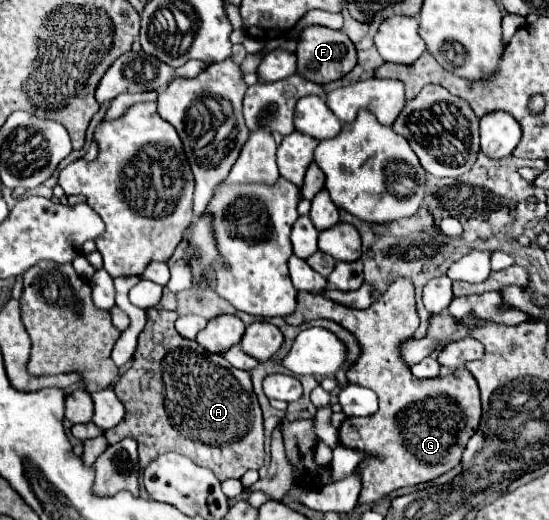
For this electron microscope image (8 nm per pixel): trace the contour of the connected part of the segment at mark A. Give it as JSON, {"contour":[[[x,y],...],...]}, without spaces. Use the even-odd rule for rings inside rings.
{"contour":[[[147,309],[147,325],[139,335],[139,345],[133,357],[133,365],[127,373],[123,373],[113,387],[119,401],[125,407],[125,419],[105,431],[107,441],[119,443],[125,437],[133,437],[139,443],[139,465],[145,469],[151,459],[161,453],[181,453],[195,461],[197,465],[209,467],[219,481],[225,479],[241,479],[245,471],[259,469],[263,465],[263,417],[259,401],[253,393],[251,375],[247,371],[239,371],[227,363],[223,355],[215,355],[205,351],[197,341],[189,341],[175,331],[175,319],[179,313],[175,311],[159,311]]]}

